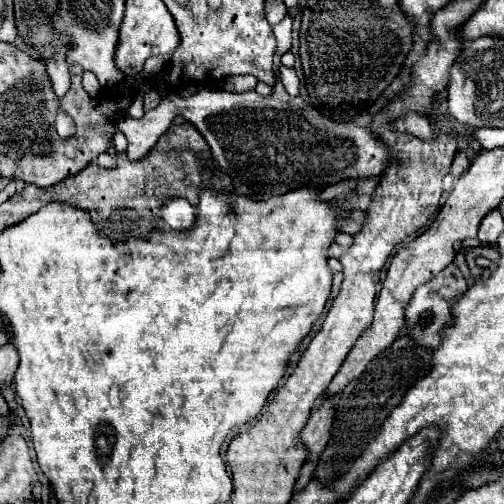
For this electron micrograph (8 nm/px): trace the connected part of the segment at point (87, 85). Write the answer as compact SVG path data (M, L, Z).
M84 72L82 86L84 86L84 90L86 90L90 96L98 96L98 92L100 92L100 84L98 84L96 76L92 76L92 72Z

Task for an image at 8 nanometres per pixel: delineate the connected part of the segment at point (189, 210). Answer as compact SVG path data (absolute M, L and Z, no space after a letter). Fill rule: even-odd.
M170 198L168 202L164 202L160 206L162 218L168 224L168 228L176 228L176 230L188 230L198 214L198 208L194 208L188 200L184 198Z

